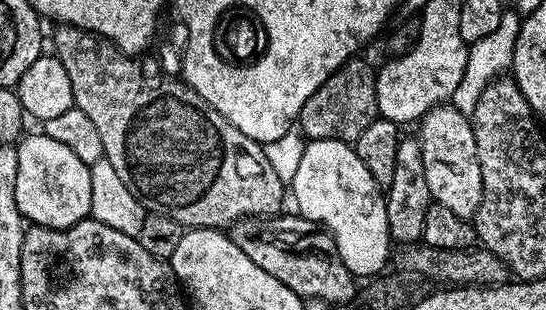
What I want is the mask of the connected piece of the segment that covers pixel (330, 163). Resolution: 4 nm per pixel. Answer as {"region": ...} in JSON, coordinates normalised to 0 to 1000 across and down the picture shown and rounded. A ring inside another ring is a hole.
{"region":[[[571,448],[560,461],[557,506],[549,506],[549,535],[542,542],[542,571],[535,594],[538,655],[544,690],[595,732],[612,768],[615,803],[623,816],[623,842],[637,855],[650,894],[685,894],[707,848],[714,823],[718,774],[711,752],[711,687],[707,684],[707,635],[701,606],[689,597],[681,558],[659,519],[647,471],[625,461],[614,448]]]}

